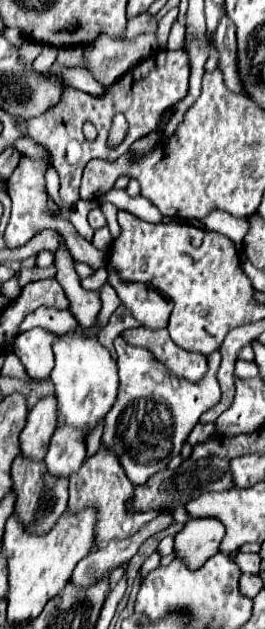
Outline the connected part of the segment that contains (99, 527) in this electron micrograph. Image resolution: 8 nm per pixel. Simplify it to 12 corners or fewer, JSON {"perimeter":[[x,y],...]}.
{"perimeter":[[104,446],[70,476],[68,512],[98,510],[96,548],[160,510],[132,512],[134,486]]}

